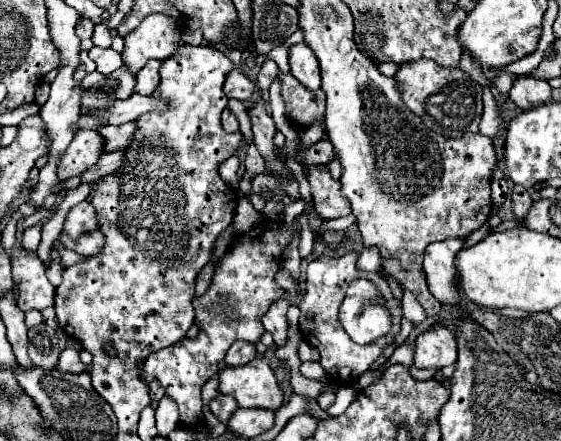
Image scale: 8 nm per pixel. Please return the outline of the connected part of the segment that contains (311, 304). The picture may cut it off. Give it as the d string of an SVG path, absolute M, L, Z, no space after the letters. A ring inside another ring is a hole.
M348 251L342 257L330 257L330 255L322 255L318 259L314 259L310 263L310 267L306 269L306 293L304 293L304 301L300 305L300 333L302 339L306 343L310 343L312 347L316 347L320 351L320 365L324 367L328 381L336 387L342 385L354 385L356 379L370 369L370 365L380 359L384 347L392 345L396 335L400 333L402 321L402 303L395 299L388 282L380 276L378 272L366 272L356 269L356 261L358 261L358 253L356 251ZM366 278L372 281L380 295L385 299L385 305L388 311L392 313L392 331L386 337L380 337L374 343L368 345L358 345L354 343L348 333L342 329L340 321L338 321L338 307L346 295L346 289L350 285L350 281L354 279Z

